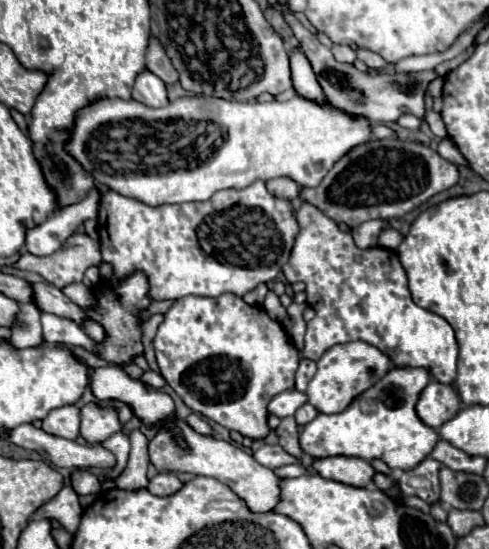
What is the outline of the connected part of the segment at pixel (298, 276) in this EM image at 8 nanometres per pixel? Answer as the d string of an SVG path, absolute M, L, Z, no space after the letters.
M300 207L296 219L300 231L282 271L288 283L306 283L306 303L316 311L316 317L306 323L302 355L318 361L336 343L364 341L380 349L396 367L426 367L432 379L454 383L458 359L454 329L446 319L412 301L406 271L396 251L356 247L352 235L340 231L316 207Z

